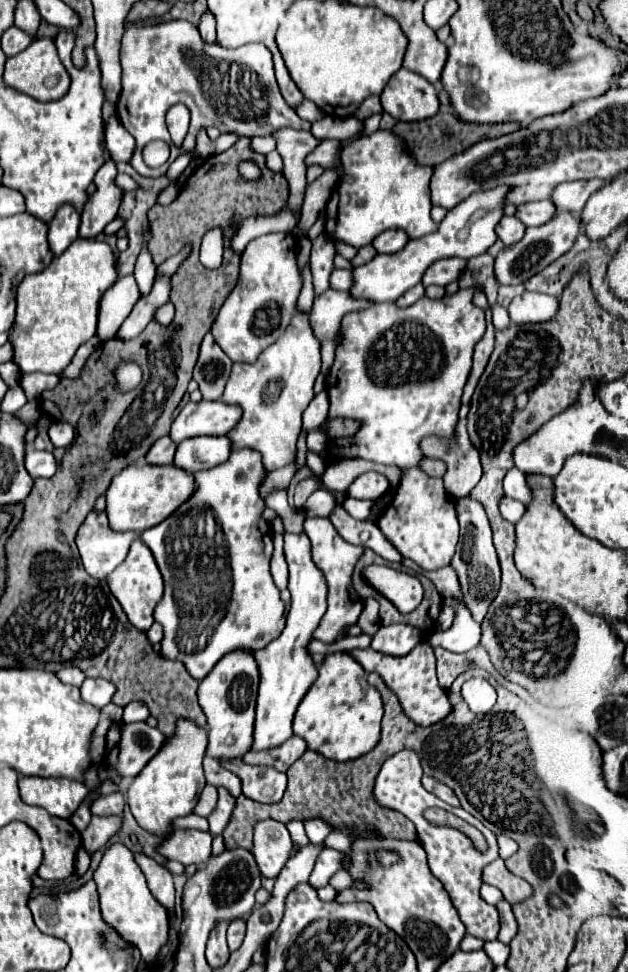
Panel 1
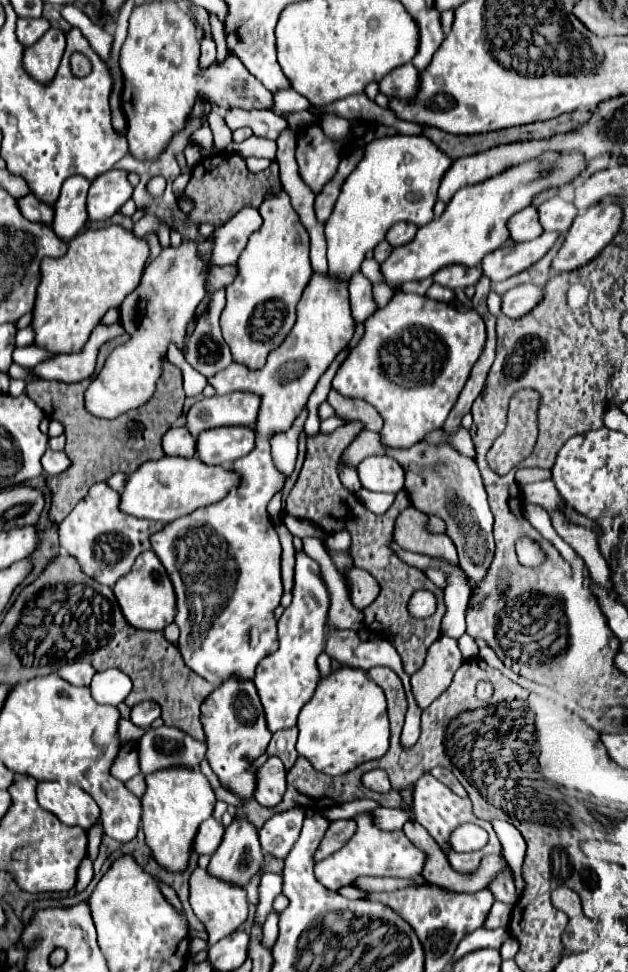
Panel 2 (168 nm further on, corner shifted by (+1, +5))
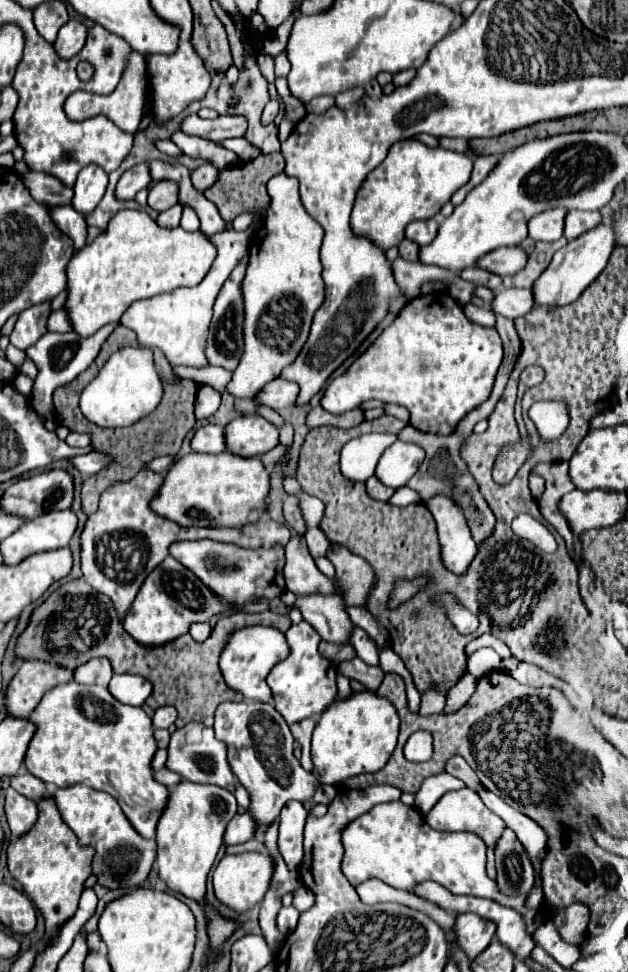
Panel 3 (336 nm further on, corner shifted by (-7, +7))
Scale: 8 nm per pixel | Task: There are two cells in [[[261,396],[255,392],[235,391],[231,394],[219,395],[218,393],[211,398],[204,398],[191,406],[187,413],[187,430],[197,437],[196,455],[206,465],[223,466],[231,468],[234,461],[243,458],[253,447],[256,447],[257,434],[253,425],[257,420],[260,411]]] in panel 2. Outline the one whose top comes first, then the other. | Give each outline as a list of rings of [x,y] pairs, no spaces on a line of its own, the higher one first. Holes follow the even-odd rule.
[[[235,391],[231,394],[219,395],[218,393],[211,398],[204,398],[197,401],[191,406],[187,413],[187,430],[198,436],[200,433],[218,428],[220,426],[227,426],[228,424],[251,426],[255,425],[258,413],[260,411],[261,396],[255,392],[241,392]]]
[[[228,424],[206,430],[197,436],[196,455],[206,465],[231,468],[234,461],[243,458],[256,447],[257,434],[254,427]]]

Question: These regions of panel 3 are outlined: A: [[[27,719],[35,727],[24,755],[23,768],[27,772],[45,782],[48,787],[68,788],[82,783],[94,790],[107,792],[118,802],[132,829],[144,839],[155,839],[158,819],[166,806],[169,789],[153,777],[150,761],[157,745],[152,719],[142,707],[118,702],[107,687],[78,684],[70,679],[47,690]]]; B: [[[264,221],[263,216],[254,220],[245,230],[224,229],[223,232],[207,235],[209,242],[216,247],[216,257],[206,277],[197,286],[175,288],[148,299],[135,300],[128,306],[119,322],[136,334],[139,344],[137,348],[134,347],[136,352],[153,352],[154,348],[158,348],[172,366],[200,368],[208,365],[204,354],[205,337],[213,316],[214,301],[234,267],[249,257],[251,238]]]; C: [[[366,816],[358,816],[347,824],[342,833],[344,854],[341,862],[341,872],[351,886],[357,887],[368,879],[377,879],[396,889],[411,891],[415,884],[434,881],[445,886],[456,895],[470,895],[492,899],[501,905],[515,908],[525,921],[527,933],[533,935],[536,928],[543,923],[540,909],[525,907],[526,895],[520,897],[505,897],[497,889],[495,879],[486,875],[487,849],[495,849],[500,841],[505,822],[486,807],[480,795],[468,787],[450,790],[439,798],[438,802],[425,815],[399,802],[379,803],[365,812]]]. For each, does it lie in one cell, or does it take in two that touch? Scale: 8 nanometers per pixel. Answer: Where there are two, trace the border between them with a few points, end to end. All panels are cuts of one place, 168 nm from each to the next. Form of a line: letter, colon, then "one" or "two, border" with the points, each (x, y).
A: one
B: one
C: two, border (425, 815), (425, 821), (434, 829), (467, 830), (477, 833), (487, 848)

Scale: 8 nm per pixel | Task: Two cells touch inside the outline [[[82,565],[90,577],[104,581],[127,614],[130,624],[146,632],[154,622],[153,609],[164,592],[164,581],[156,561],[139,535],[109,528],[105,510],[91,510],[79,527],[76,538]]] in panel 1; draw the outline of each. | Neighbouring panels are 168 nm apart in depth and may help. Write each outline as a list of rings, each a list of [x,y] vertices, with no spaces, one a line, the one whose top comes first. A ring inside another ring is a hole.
[[[91,510],[85,521],[79,527],[75,541],[78,548],[78,553],[81,556],[82,565],[86,573],[90,577],[104,581],[110,576],[110,573],[123,562],[127,553],[129,552],[130,545],[133,540],[136,540],[139,535],[133,532],[115,532],[109,528],[108,517],[105,510],[98,512]]]
[[[139,537],[133,540],[123,562],[110,573],[108,578],[104,579],[104,582],[127,614],[130,624],[140,631],[149,630],[154,622],[153,609],[163,596],[164,581],[150,549]]]

